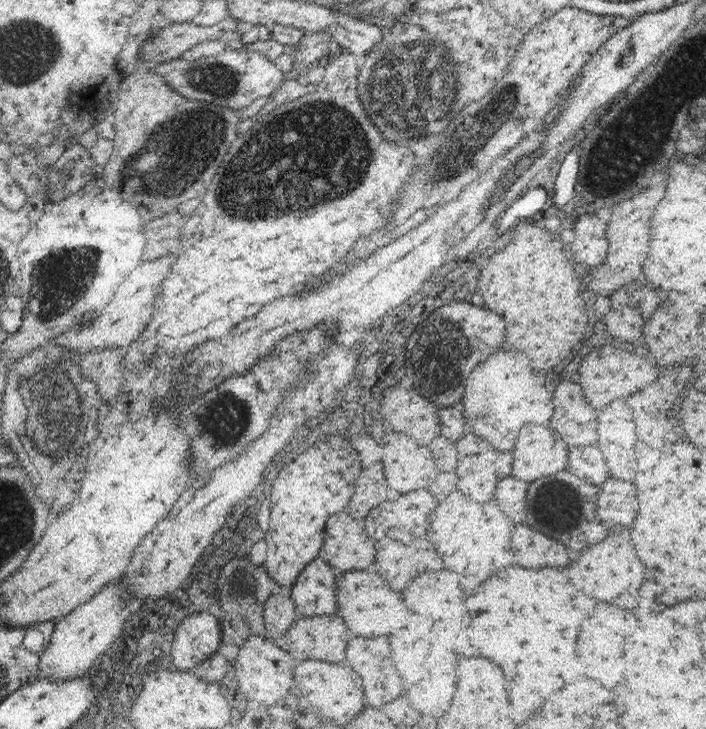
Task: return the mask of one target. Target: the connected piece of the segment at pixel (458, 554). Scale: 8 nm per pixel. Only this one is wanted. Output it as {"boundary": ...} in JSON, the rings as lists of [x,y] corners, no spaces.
{"boundary":[[[450,496],[446,504],[438,506],[438,510],[432,512],[432,518],[428,518],[428,536],[432,544],[436,546],[440,558],[442,558],[442,570],[448,570],[452,574],[460,574],[466,582],[458,582],[460,588],[464,588],[464,594],[474,594],[474,588],[485,582],[493,572],[510,566],[514,562],[514,554],[510,552],[510,536],[512,536],[514,524],[510,518],[506,518],[494,502],[474,504],[468,498]]]}

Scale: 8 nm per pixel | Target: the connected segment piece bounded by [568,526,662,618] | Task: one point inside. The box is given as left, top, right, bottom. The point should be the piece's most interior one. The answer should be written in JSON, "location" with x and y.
{"location":[621,577]}

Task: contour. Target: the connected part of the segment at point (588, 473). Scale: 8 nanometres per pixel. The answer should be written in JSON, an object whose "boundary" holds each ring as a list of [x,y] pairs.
{"boundary":[[[598,430],[588,432],[590,440],[584,442],[584,444],[578,444],[578,446],[568,444],[568,450],[570,450],[568,468],[570,468],[572,474],[588,480],[590,484],[598,484],[600,486],[608,478],[616,478],[616,476],[610,476],[606,458],[604,458],[602,448],[600,448],[600,436],[596,432]]]}

